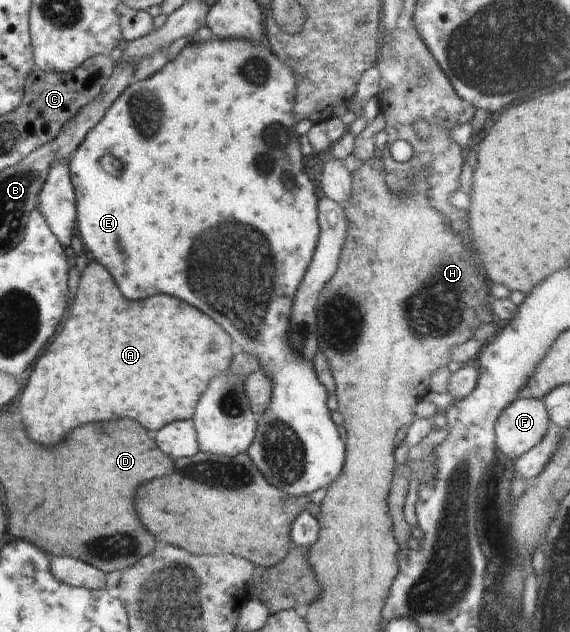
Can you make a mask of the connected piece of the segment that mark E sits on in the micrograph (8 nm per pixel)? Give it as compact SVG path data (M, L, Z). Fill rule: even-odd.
M217 39L209 41L200 41L198 43L191 42L186 45L175 58L171 61L167 61L167 64L155 74L149 76L145 80L140 80L139 82L134 82L127 85L123 92L110 104L109 108L105 111L103 118L87 133L87 136L83 139L83 142L73 151L73 154L69 158L68 167L70 168L70 179L73 183L74 193L76 194L76 228L78 230L79 236L82 238L83 244L86 246L86 250L90 251L93 256L96 257L97 261L101 262L103 266L107 266L113 274L113 278L117 280L121 292L125 298L129 300L143 300L147 296L157 295L157 292L161 294L171 294L171 296L177 296L193 306L197 306L201 312L205 312L207 316L211 316L219 326L223 326L223 330L237 342L236 348L245 352L247 355L251 355L255 358L257 364L261 364L262 370L269 378L272 383L272 393L269 406L262 412L257 418L257 430L255 435L255 440L251 443L251 446L247 449L247 454L250 456L250 459L253 461L253 464L257 467L257 470L269 480L269 484L273 484L275 488L285 492L286 495L291 495L294 497L302 497L315 492L317 488L325 486L325 484L331 484L339 473L344 465L344 460L346 457L346 448L344 447L343 442L339 438L339 433L337 432L337 426L334 425L333 420L331 419L330 410L327 409L326 400L328 398L328 392L326 388L321 384L321 381L318 379L317 373L314 369L314 364L311 359L308 359L305 355L302 355L302 352L292 345L292 342L289 340L289 335L292 332L291 324L291 315L293 308L294 297L296 296L297 288L300 287L301 281L303 280L305 271L307 270L310 260L313 258L313 253L317 244L317 239L320 233L320 226L318 223L318 196L315 193L315 187L307 173L305 173L304 164L303 164L303 155L299 148L299 135L296 131L297 120L294 119L293 110L296 98L296 78L295 74L292 71L292 68L281 62L277 55L266 45L265 41L250 41L245 39Z

